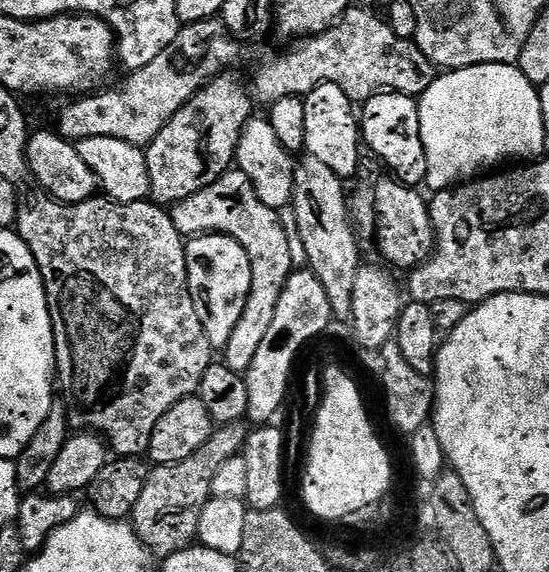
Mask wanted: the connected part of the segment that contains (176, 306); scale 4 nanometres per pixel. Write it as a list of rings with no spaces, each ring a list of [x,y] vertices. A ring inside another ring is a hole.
[[[38,187],[30,188],[19,193],[17,232],[19,238],[29,247],[45,287],[47,306],[53,323],[57,389],[58,392],[59,389],[63,392],[61,404],[67,412],[68,426],[75,431],[86,431],[102,437],[116,458],[142,458],[147,453],[153,427],[159,422],[161,415],[165,415],[169,407],[181,403],[185,398],[196,396],[201,383],[201,375],[205,375],[207,368],[213,364],[211,344],[209,339],[205,339],[205,331],[201,327],[201,319],[197,319],[197,311],[193,311],[193,299],[189,299],[185,271],[185,251],[187,250],[185,238],[177,231],[170,212],[150,199],[120,205],[118,201],[112,201],[103,195],[96,195],[76,205],[65,205],[61,201],[48,197]]]

